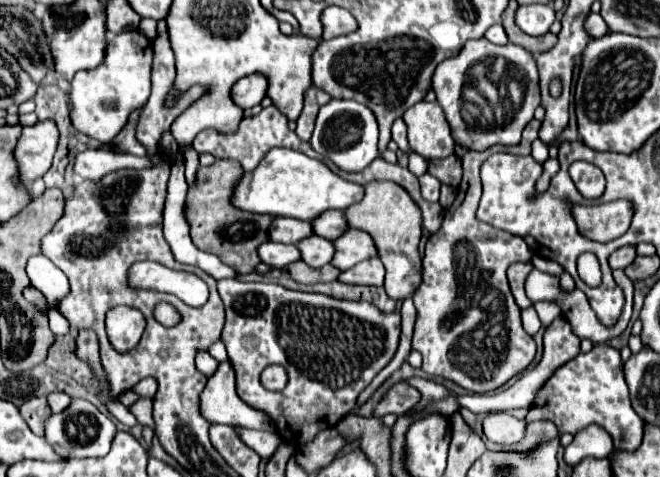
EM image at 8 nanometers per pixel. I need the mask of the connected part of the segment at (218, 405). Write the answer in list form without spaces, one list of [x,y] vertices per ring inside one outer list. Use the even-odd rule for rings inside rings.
[[[229,360],[219,364],[217,372],[207,380],[199,396],[199,404],[201,404],[201,416],[205,416],[209,424],[229,424],[229,426],[275,432],[265,412],[251,408],[237,396],[235,374]]]

